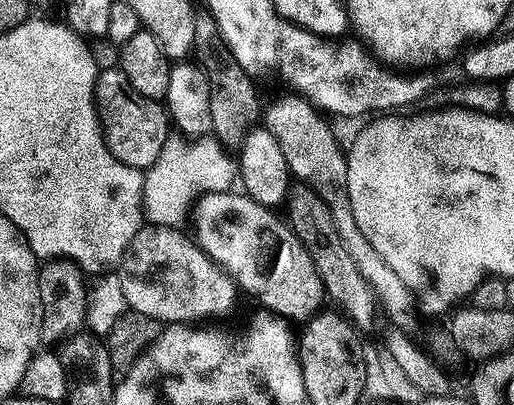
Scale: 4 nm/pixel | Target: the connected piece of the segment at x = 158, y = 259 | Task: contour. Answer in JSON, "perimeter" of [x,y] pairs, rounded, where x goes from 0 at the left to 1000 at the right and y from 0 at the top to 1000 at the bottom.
{"perimeter":[[[278,556],[243,617],[243,635],[232,652],[232,681],[249,765],[302,785],[315,802],[383,802],[395,793],[389,788],[422,788],[459,753],[465,731],[465,711],[444,674],[405,640],[381,598],[360,585],[344,560]]]}

